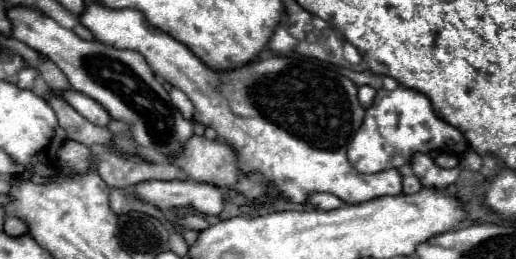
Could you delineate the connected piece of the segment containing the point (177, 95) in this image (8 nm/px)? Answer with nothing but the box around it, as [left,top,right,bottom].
[170,89,192,119]

